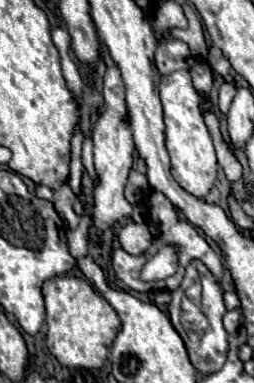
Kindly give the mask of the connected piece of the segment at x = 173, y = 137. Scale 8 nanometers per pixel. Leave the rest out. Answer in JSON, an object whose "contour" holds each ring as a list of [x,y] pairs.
{"contour":[[[177,70],[161,76],[159,96],[165,114],[165,144],[171,156],[171,174],[183,190],[197,198],[205,198],[217,178],[217,156],[211,134],[203,122],[199,94],[193,88],[189,70]]]}

